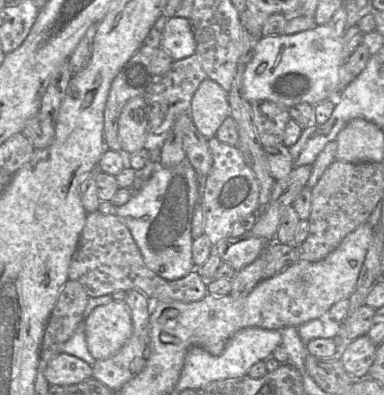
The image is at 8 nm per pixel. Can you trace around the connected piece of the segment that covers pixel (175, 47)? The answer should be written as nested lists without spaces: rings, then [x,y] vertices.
[[[167,18],[161,34],[161,47],[173,60],[183,59],[196,53],[196,41],[188,18]]]

